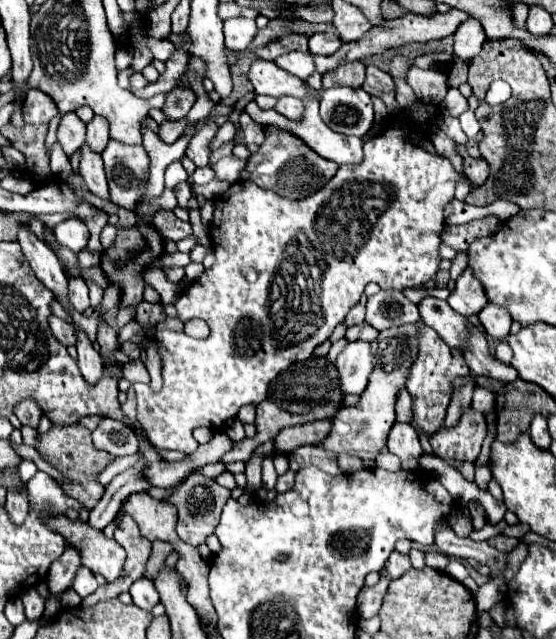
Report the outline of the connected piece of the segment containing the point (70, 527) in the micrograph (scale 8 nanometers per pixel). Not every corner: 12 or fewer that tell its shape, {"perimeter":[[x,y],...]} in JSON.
{"perimeter":[[50,518],[82,564],[108,584],[120,578],[126,554],[114,538],[68,518]]}

